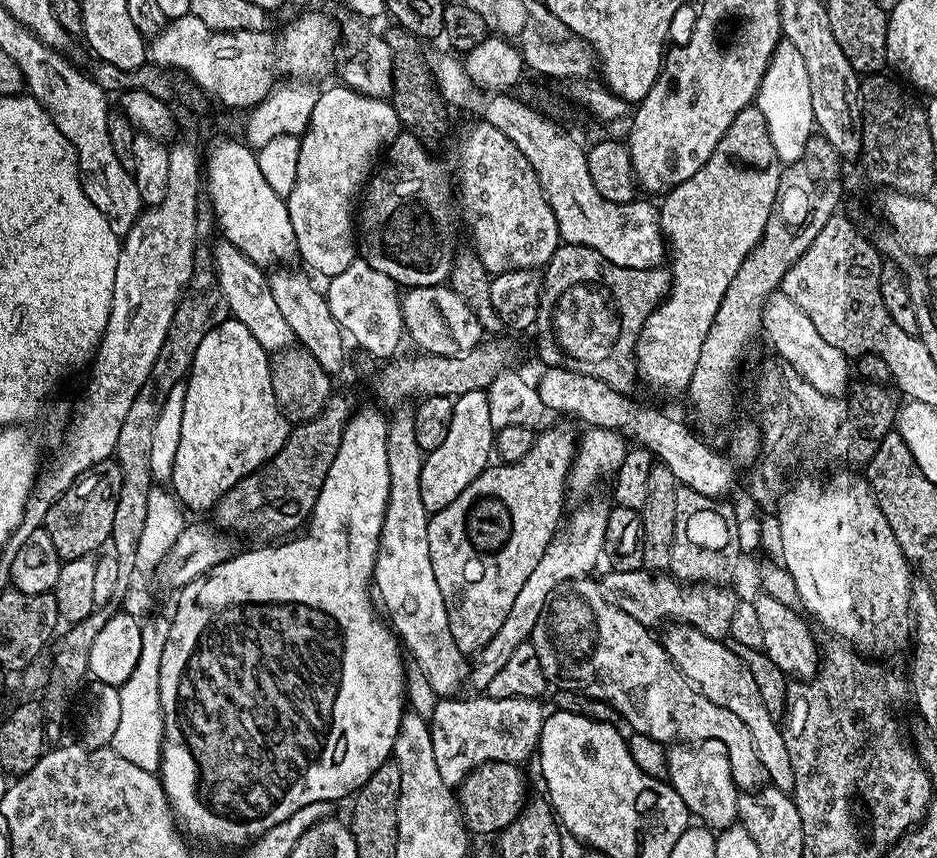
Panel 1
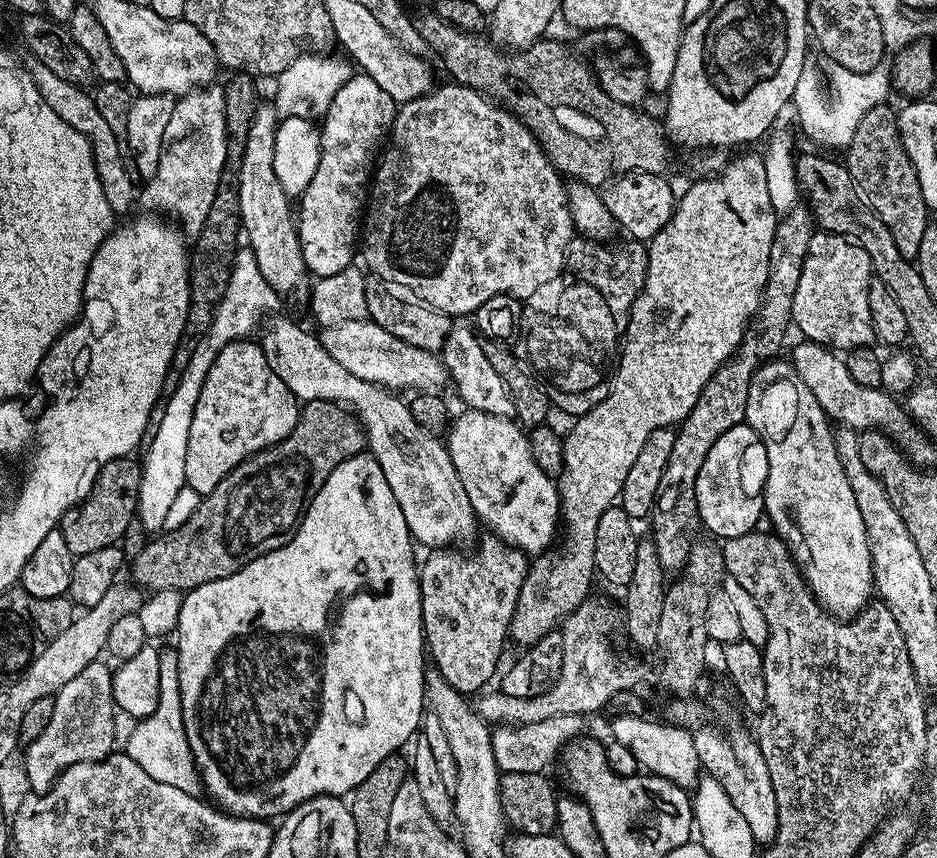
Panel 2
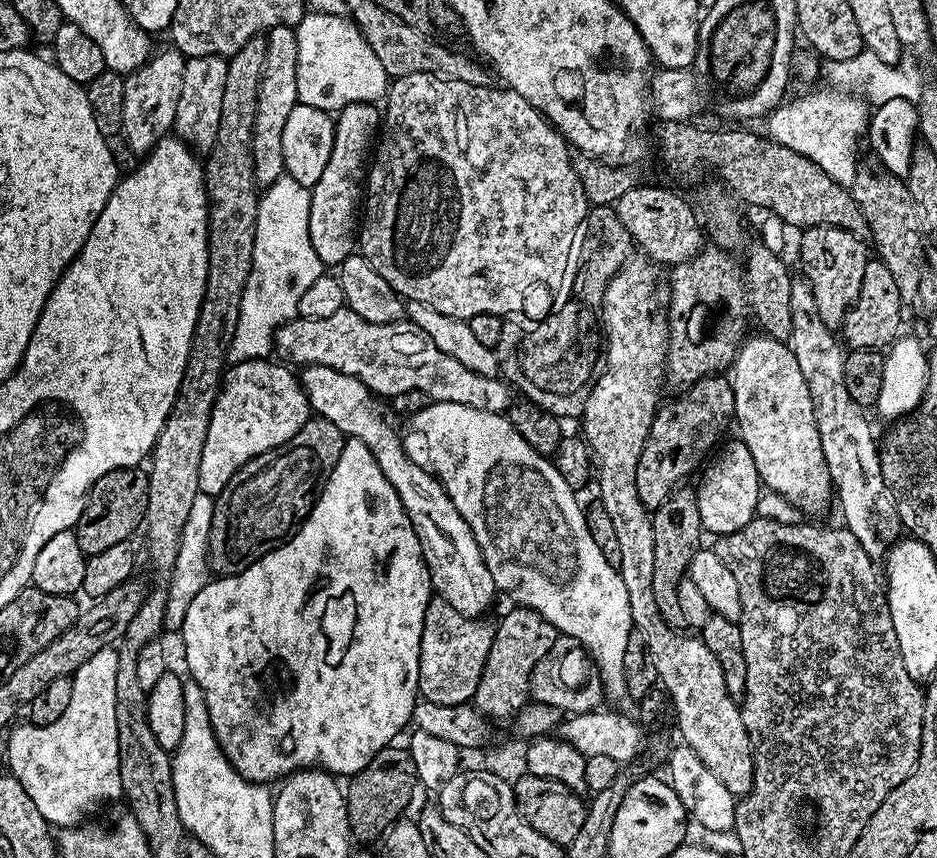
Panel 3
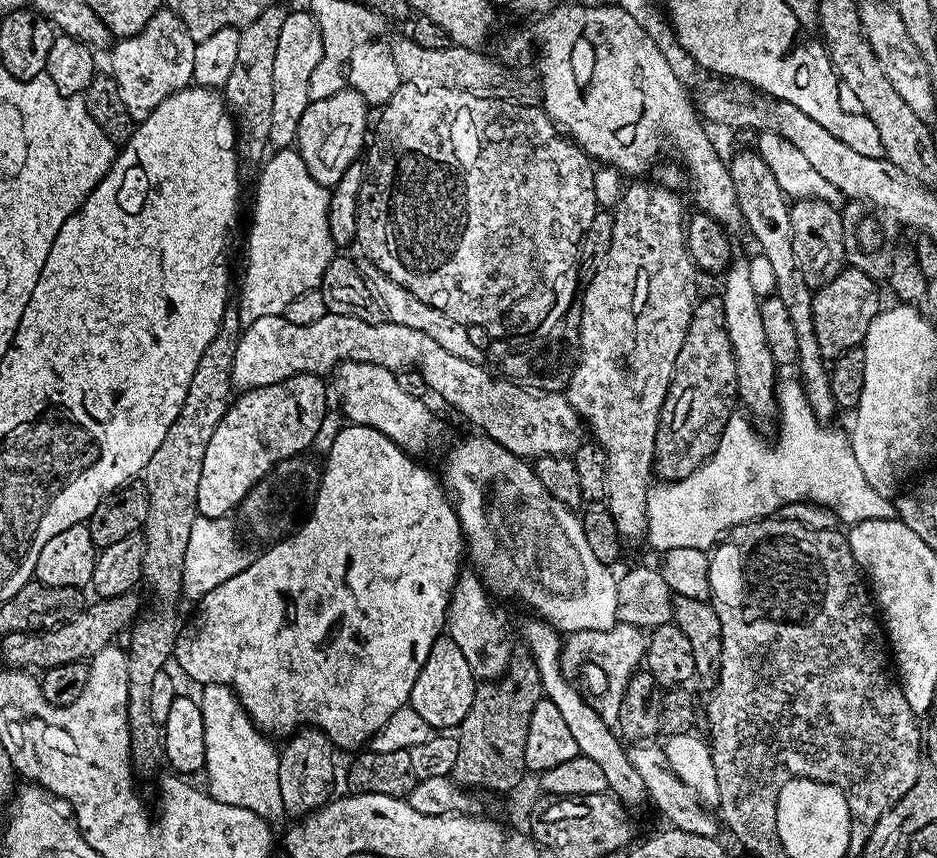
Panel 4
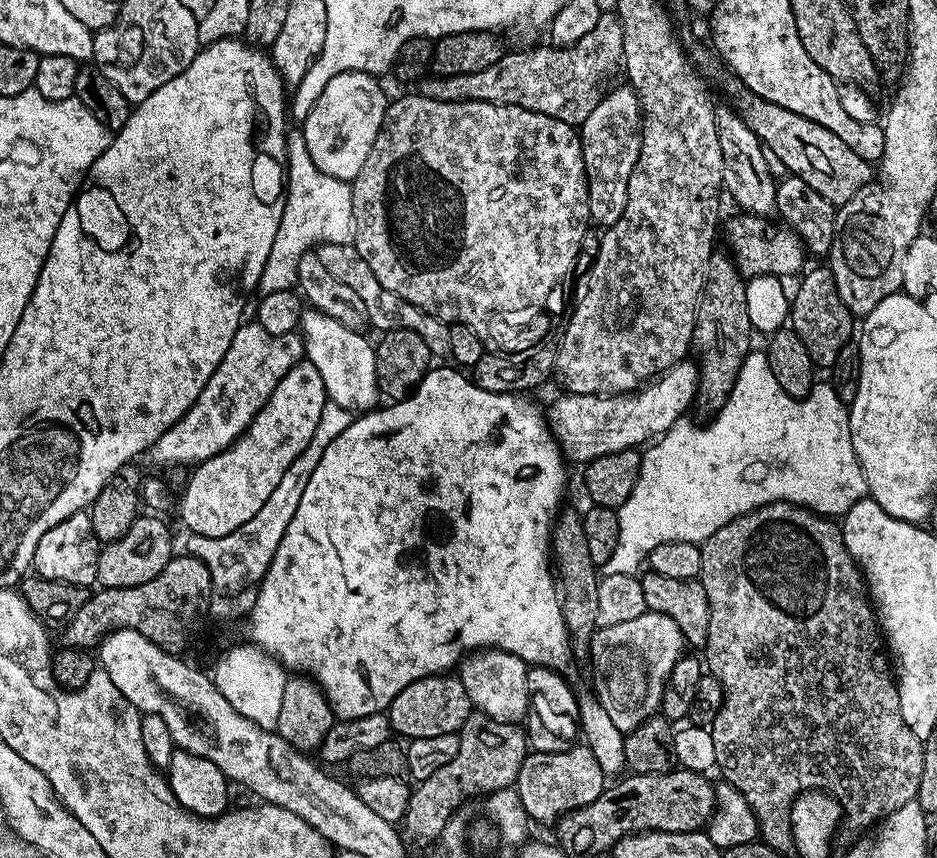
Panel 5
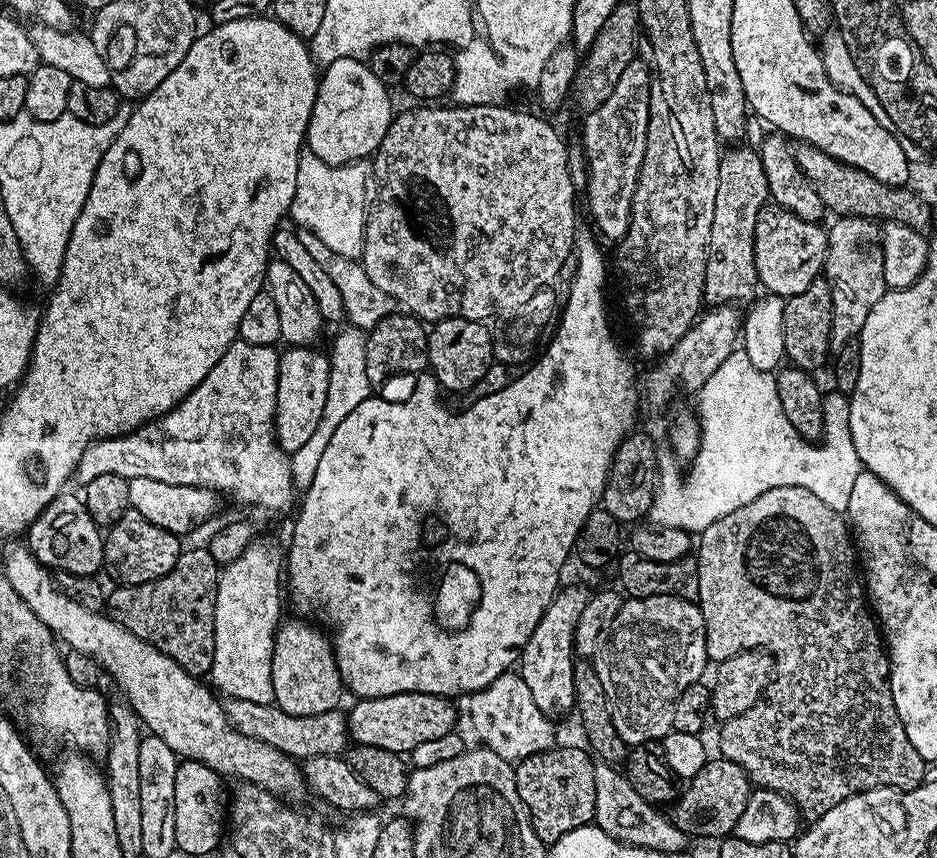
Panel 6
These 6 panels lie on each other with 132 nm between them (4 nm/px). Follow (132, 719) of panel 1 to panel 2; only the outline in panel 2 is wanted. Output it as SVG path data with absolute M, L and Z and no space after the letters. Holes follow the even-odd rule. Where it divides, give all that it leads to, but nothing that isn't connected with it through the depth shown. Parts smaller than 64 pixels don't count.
M165 647L160 654L160 685L158 686L158 706L152 714L141 719L136 729L128 736L126 755L138 762L154 782L166 782L166 786L175 786L178 790L186 790L186 794L200 796L202 781L200 771L190 750L190 742L186 742L186 730L182 722L182 698L178 686L178 654L175 647Z

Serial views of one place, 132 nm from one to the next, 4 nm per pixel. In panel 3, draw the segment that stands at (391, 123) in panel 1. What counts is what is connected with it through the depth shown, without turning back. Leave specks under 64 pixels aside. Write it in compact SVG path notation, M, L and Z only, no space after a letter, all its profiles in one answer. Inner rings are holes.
M351 104L340 109L335 117L336 133L334 134L334 146L330 150L330 162L326 162L326 170L322 170L322 178L318 178L318 182L310 189L312 197L308 211L308 237L310 246L314 246L314 254L318 254L318 258L325 266L339 266L347 256L353 255L357 251L356 214L358 218L358 213L362 208L362 185L366 180L366 165L369 163L374 141L382 128L382 112L381 109L378 109L376 104Z

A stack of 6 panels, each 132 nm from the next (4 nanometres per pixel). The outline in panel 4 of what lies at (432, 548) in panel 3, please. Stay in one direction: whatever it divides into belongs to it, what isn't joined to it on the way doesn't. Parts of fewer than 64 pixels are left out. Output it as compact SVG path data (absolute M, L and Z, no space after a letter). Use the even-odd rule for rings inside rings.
M464 570L457 576L452 596L448 599L445 629L462 651L476 678L490 682L504 675L514 655L514 647L510 642L510 622L502 609L495 610L483 579L475 571L472 572Z

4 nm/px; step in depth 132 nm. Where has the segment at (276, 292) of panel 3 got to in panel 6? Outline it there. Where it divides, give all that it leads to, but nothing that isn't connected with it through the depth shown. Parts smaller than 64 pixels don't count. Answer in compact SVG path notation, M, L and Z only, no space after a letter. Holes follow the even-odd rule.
M364 162L335 166L317 163L315 167L302 166L298 170L298 182L290 209L291 223L318 234L330 250L351 260L360 260L364 255L364 221L366 205L370 200L369 165Z

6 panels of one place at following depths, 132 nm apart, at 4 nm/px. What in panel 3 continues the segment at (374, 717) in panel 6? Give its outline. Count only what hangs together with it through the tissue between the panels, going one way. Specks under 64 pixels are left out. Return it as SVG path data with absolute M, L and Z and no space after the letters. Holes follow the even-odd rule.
M434 598L431 602L426 606L426 618L422 622L422 642L420 643L420 690L419 695L423 697L425 701L430 703L437 703L438 706L458 706L459 704L467 704L469 701L473 699L476 695L476 691L478 690L478 682L482 678L482 670L486 666L486 654L490 654L490 646L492 645L492 639L494 638L494 634L496 633L495 627L490 623L487 624L487 619L477 618L472 619L470 617L463 616L458 612L458 610L454 610L450 607L442 599Z

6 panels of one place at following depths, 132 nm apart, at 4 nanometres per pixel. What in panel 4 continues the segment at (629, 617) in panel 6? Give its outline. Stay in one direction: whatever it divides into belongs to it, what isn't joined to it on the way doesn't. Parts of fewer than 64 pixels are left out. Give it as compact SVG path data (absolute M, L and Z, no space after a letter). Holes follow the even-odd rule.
M617 622L609 632L606 630L578 630L567 633L566 639L572 643L572 646L578 646L584 656L588 656L588 660L584 662L584 672L580 676L588 674L588 678L594 678L592 672L594 674L598 672L598 682L594 682L594 690L590 693L591 699L595 701L596 711L610 726L619 725L619 704L623 700L627 683L646 660L648 638L645 631L632 624Z

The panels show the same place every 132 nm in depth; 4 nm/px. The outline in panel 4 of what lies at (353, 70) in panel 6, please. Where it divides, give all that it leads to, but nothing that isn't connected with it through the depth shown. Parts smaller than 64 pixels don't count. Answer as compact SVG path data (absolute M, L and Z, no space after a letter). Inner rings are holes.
M345 90L330 98L311 101L302 114L296 131L295 151L300 151L303 171L308 172L326 189L331 189L357 163L356 155L361 155L365 147L364 135L369 135L369 105L364 103L362 94Z

